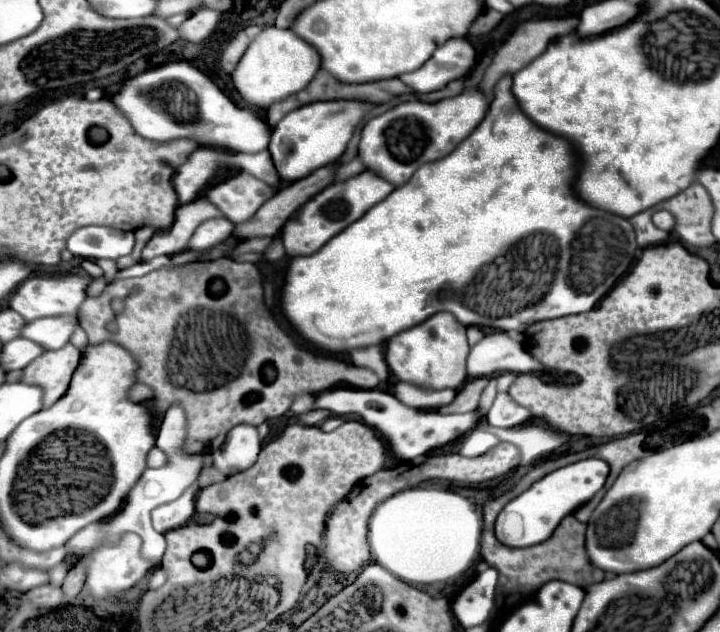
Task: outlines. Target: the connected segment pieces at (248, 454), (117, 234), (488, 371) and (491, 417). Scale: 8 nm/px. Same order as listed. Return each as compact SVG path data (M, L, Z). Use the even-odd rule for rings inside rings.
M238 425L230 429L224 445L212 451L212 459L224 475L232 475L252 467L261 449L262 441L258 437L258 429L252 425Z
M80 227L66 241L66 249L82 259L118 259L131 253L135 235L112 227Z
M506 333L486 335L470 349L466 361L468 377L488 377L498 373L546 373L546 367L538 363L526 347Z
M498 393L490 411L486 413L486 421L492 427L518 427L530 417L532 413L526 407L514 403L508 393Z

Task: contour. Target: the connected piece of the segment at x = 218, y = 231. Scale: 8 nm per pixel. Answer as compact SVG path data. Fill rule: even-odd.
M210 219L194 231L194 235L188 243L188 249L190 251L212 249L216 243L220 243L220 241L224 241L226 237L229 237L233 229L234 224L228 219Z

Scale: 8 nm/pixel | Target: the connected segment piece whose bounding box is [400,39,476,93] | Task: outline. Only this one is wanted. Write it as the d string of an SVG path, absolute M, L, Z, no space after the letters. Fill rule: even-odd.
M450 39L436 49L432 59L428 59L418 71L404 73L400 79L412 87L418 83L416 93L432 93L446 87L450 81L460 79L470 73L476 65L476 51L466 39Z

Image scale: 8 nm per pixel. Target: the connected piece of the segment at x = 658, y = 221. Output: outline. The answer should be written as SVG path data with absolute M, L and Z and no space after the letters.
M656 211L656 213L652 215L652 221L654 221L656 227L660 227L660 229L664 229L664 231L674 229L674 217L672 217L672 213L668 213L668 211Z

